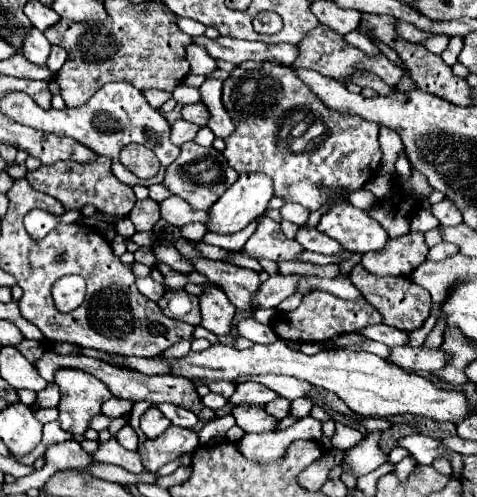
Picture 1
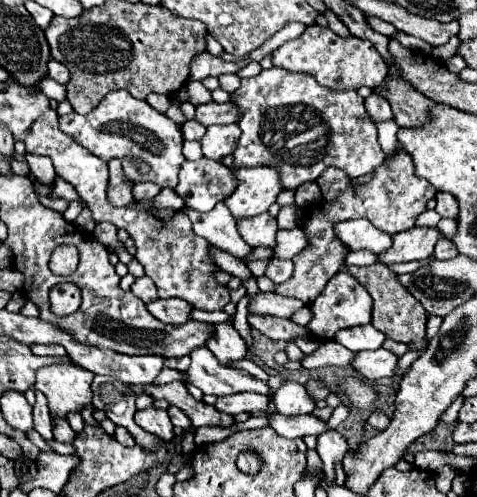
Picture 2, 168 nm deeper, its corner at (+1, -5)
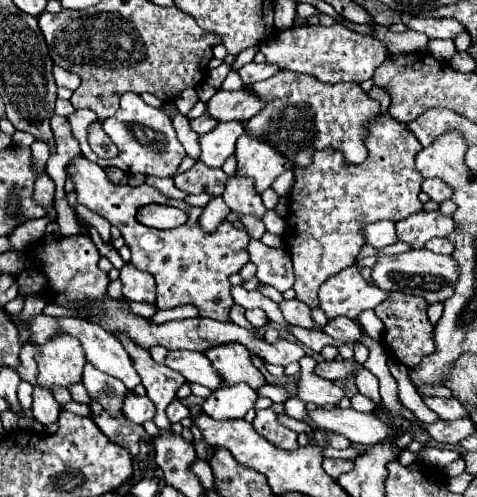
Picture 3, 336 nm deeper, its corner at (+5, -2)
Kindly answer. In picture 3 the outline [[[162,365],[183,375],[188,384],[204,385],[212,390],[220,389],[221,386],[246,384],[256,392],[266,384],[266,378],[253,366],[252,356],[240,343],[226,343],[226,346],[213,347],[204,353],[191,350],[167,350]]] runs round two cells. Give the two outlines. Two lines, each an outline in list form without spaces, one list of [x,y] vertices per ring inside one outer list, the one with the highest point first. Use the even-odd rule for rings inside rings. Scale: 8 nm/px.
[[[226,343],[204,352],[211,368],[220,377],[221,386],[246,384],[255,392],[266,384],[266,378],[253,366],[252,356],[240,343]]]
[[[167,350],[167,356],[163,360],[164,367],[183,375],[188,384],[204,385],[208,389],[221,388],[220,377],[211,368],[205,354],[191,350]]]

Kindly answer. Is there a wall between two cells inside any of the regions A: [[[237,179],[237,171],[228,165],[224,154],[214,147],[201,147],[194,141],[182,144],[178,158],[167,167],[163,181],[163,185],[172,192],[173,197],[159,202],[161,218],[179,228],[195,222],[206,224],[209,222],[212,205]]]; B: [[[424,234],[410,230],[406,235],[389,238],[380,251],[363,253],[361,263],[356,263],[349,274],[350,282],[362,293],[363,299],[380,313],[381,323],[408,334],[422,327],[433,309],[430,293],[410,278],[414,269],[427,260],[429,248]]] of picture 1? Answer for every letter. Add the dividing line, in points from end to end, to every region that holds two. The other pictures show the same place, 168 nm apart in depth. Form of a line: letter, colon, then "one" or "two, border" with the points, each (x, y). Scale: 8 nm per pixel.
A: two, border (173, 196), (180, 196), (195, 209), (208, 210)
B: two, border (361, 263), (370, 273), (376, 276), (405, 276), (409, 278)

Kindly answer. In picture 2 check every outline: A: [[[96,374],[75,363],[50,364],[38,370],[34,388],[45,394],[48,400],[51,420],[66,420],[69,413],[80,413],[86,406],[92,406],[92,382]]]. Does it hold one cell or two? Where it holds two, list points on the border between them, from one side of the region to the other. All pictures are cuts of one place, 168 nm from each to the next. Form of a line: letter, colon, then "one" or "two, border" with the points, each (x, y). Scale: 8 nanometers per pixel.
A: one

